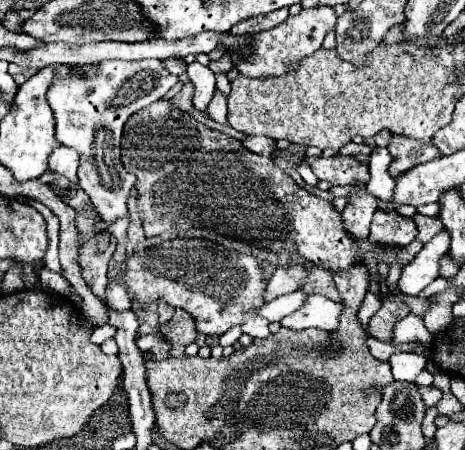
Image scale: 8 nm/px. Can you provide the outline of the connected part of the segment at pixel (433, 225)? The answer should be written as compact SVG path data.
M416 213L412 219L414 219L416 225L418 225L418 231L420 231L420 233L418 233L418 239L420 239L422 243L428 243L438 231L444 229L442 219L438 219L438 217L426 217L426 215Z

